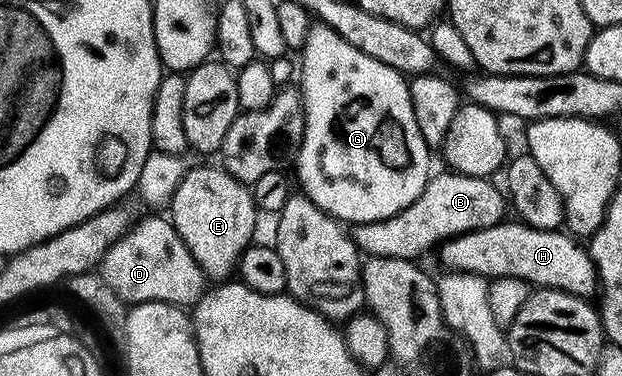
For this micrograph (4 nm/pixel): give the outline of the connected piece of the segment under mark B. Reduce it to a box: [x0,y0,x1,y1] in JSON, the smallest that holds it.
[354,171,509,261]

